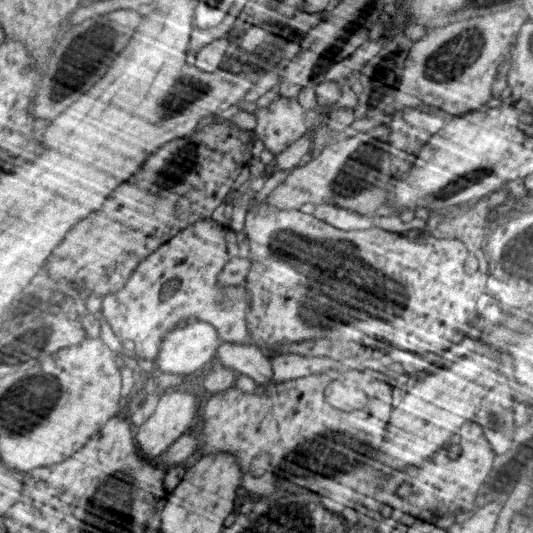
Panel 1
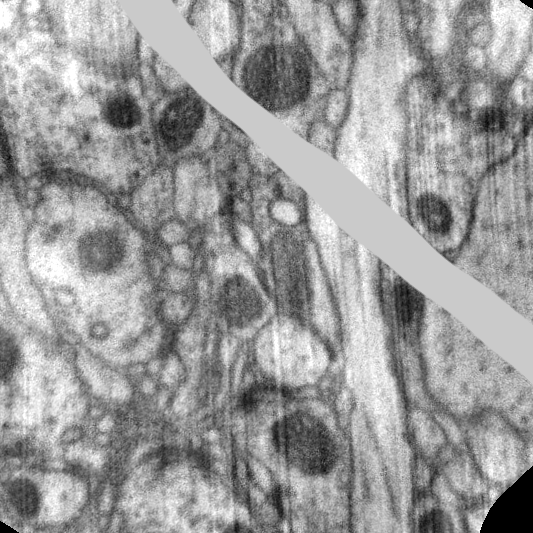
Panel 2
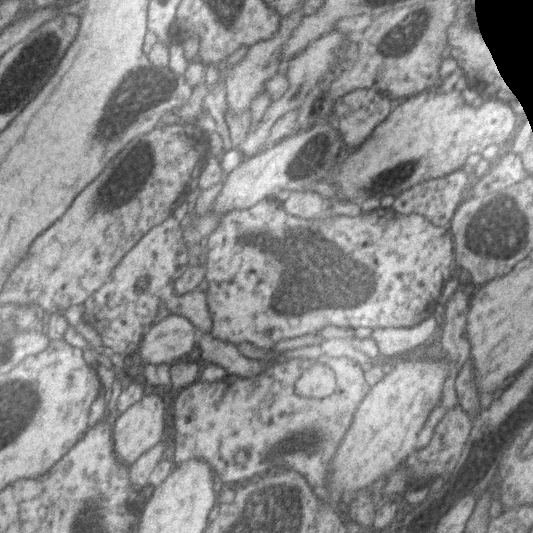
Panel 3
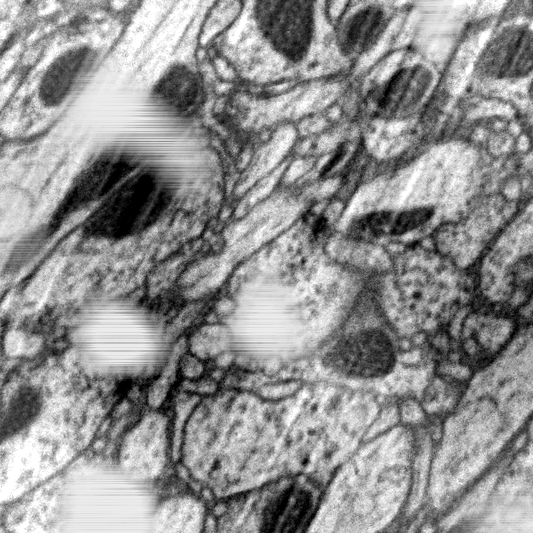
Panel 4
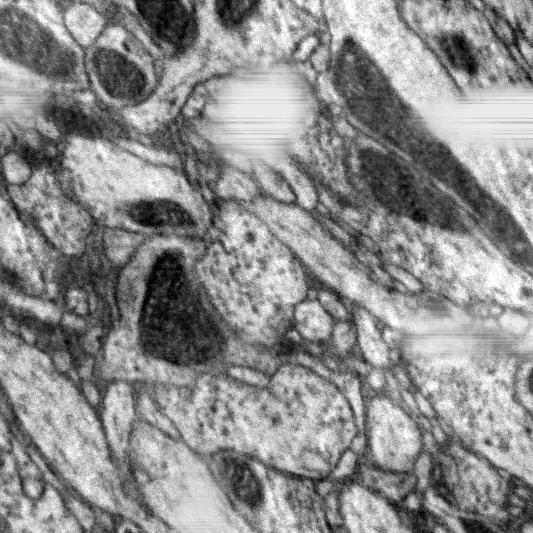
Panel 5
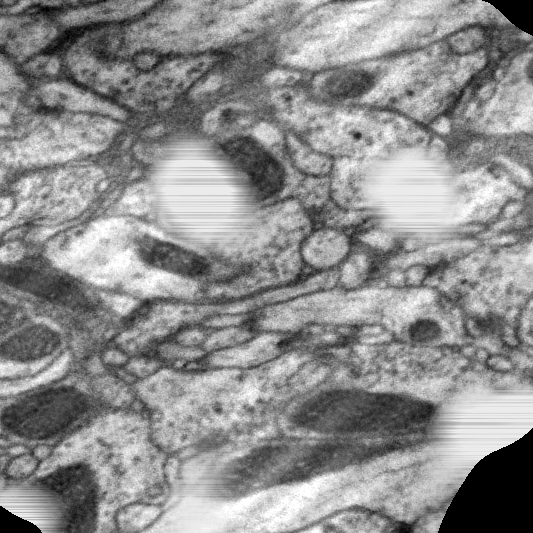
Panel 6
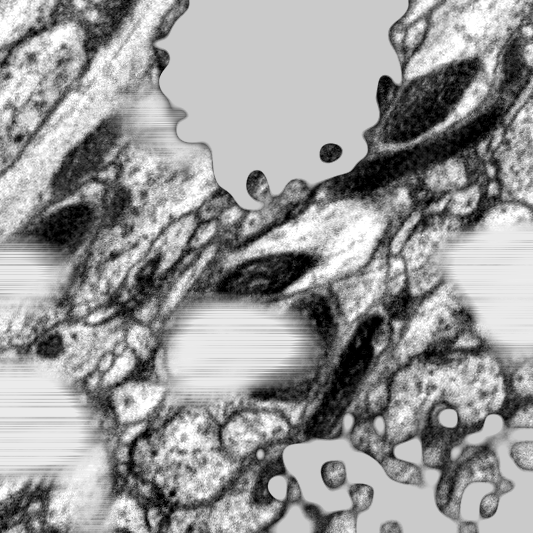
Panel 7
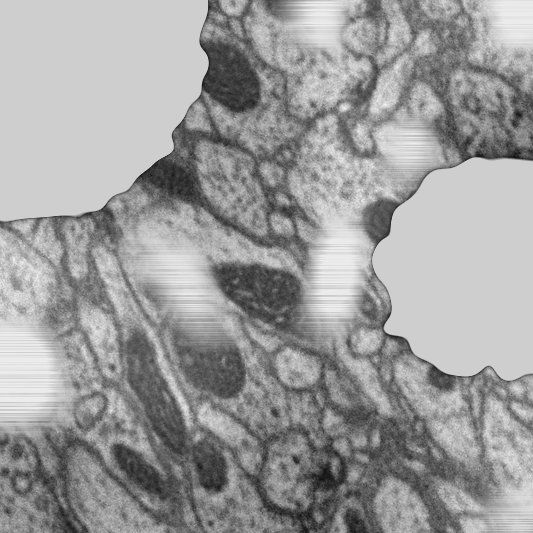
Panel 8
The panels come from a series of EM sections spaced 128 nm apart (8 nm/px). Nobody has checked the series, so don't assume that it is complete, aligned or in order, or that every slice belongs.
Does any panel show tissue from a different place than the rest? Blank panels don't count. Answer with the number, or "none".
2

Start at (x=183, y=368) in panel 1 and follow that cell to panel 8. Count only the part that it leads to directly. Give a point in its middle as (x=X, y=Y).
(x=299, y=369)

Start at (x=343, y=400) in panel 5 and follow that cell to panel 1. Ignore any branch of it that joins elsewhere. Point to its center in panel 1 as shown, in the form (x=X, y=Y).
(x=310, y=445)

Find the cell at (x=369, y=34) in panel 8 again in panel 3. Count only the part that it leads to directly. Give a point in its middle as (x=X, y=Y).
(x=160, y=12)

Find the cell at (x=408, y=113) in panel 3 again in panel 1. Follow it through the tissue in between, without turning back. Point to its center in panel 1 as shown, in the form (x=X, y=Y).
(x=472, y=155)

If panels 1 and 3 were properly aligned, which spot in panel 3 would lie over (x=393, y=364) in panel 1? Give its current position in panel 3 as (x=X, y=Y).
(x=373, y=343)

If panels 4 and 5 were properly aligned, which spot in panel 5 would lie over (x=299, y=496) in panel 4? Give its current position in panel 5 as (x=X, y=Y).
(x=228, y=476)

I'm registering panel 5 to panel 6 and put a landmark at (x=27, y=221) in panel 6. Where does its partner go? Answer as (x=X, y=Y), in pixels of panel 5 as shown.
(x=53, y=173)

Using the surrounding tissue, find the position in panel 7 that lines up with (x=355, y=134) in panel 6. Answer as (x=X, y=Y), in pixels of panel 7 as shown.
(x=227, y=464)

